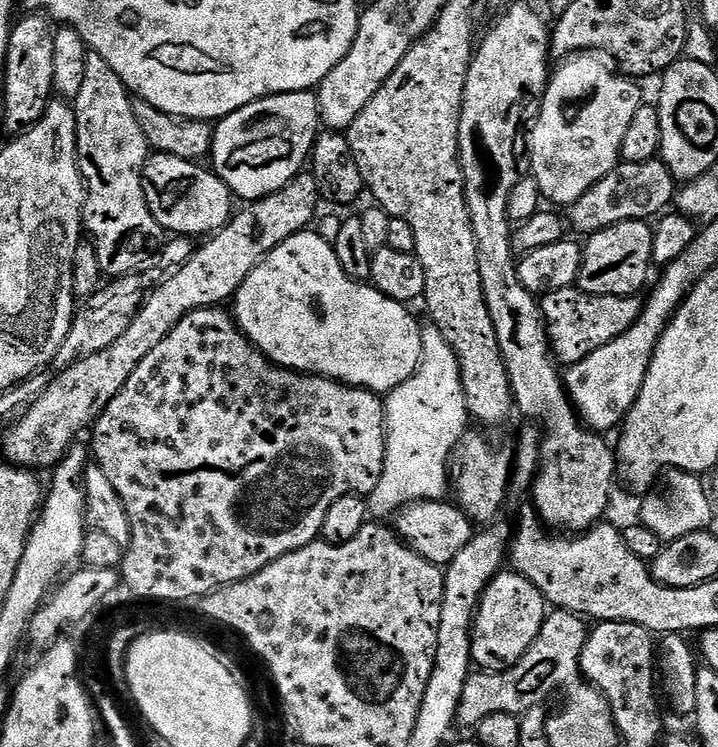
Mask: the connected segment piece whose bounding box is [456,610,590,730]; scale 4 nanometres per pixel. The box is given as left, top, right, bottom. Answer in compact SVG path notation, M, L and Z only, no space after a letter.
M563 610L549 611L539 638L512 668L505 672L476 670L468 677L466 690L462 690L462 702L458 702L456 724L475 730L482 718L490 718L490 714L520 716L539 709L538 706L543 700L548 700L560 692L562 682L573 682L581 675L580 659L589 633L590 628L585 617Z

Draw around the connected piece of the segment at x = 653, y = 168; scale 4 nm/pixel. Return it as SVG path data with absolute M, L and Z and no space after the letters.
M657 158L650 162L638 162L637 164L621 162L616 165L614 171L606 174L606 178L602 178L593 188L586 190L582 198L567 205L566 224L571 231L573 228L577 232L575 233L577 237L587 238L618 222L651 221L667 209L664 208L667 204L669 207L673 203L677 191L678 182L670 174L663 160Z

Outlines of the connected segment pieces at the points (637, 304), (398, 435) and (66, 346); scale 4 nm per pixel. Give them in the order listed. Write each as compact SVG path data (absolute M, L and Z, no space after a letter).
M570 287L549 292L540 300L540 308L544 312L544 323L548 325L553 357L561 365L571 366L594 354L594 350L614 342L614 338L626 334L626 330L630 330L630 326L638 322L642 300L639 295L591 296Z
M435 326L425 327L422 331L422 358L414 375L393 392L387 393L384 405L384 418L388 429L388 449L384 459L382 478L378 486L369 492L368 511L376 518L395 517L406 504L417 504L423 500L441 500L450 492L450 465L456 447L469 431L470 417L468 403L460 377L460 363L452 347L442 338Z
M176 236L169 239L161 248L155 258L144 265L139 272L132 273L131 276L121 276L105 283L100 291L87 297L86 302L81 303L76 309L76 314L72 318L70 334L66 334L66 342L58 350L54 364L57 369L63 370L76 364L83 356L98 354L106 350L106 346L114 346L126 330L130 330L130 322L142 310L142 306L147 302L149 294L155 288L162 286L162 282L170 282L182 266L191 259L194 253L193 241L187 236Z

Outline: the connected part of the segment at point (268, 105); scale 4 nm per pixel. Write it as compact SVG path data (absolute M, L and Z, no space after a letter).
M312 90L280 92L276 96L264 96L261 100L255 100L234 110L234 114L225 116L215 125L215 129L210 164L216 175L222 178L222 182L226 182L233 197L240 199L241 196L244 202L261 200L282 190L295 176L305 171L312 154L312 147L316 145L316 137L322 131L320 97Z

